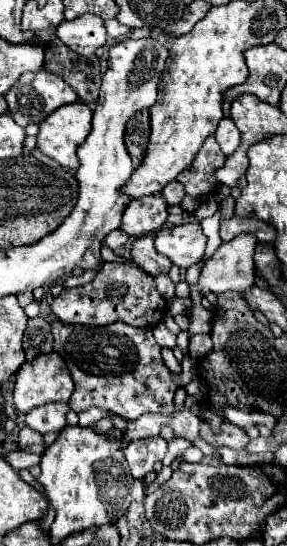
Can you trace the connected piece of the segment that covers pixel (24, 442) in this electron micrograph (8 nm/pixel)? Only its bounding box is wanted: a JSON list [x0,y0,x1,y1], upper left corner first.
[18,426,46,454]

